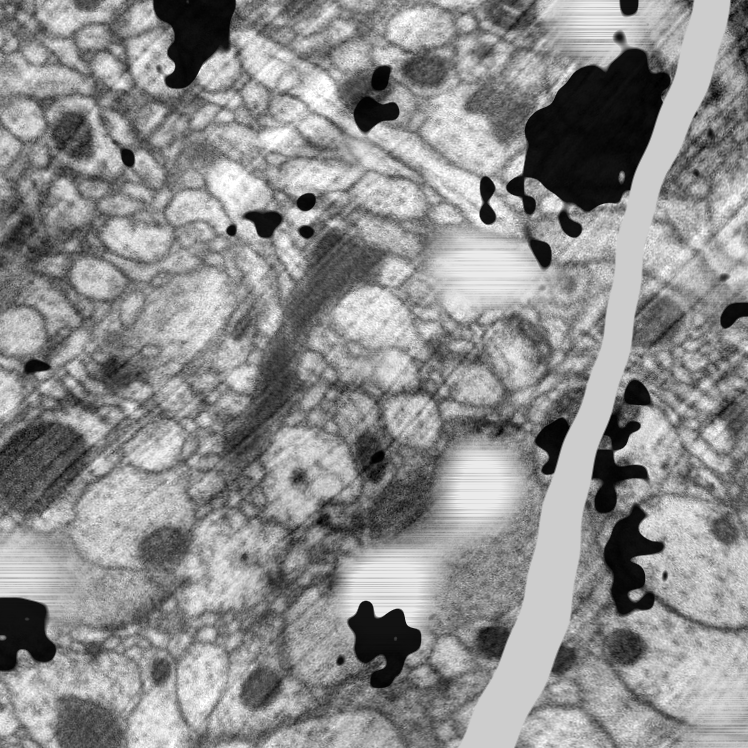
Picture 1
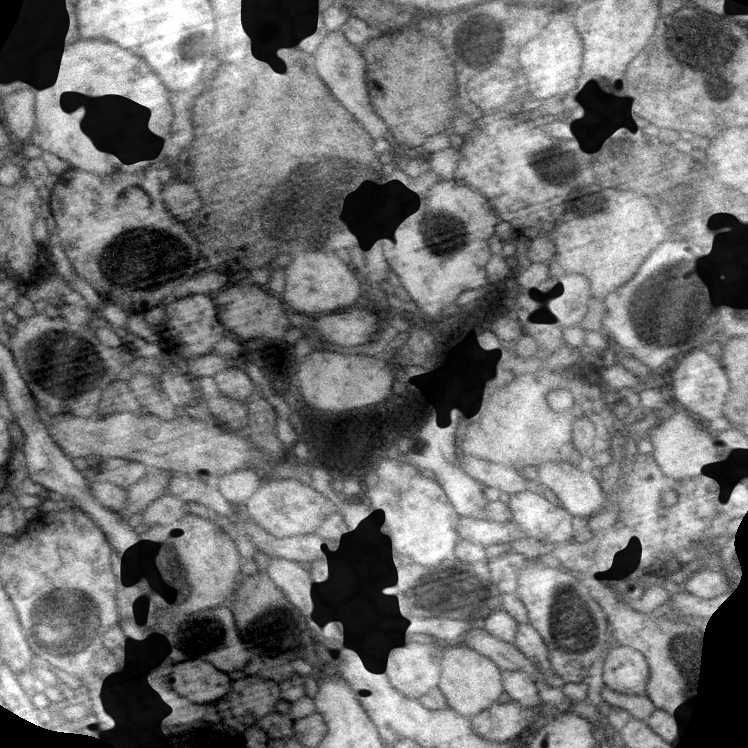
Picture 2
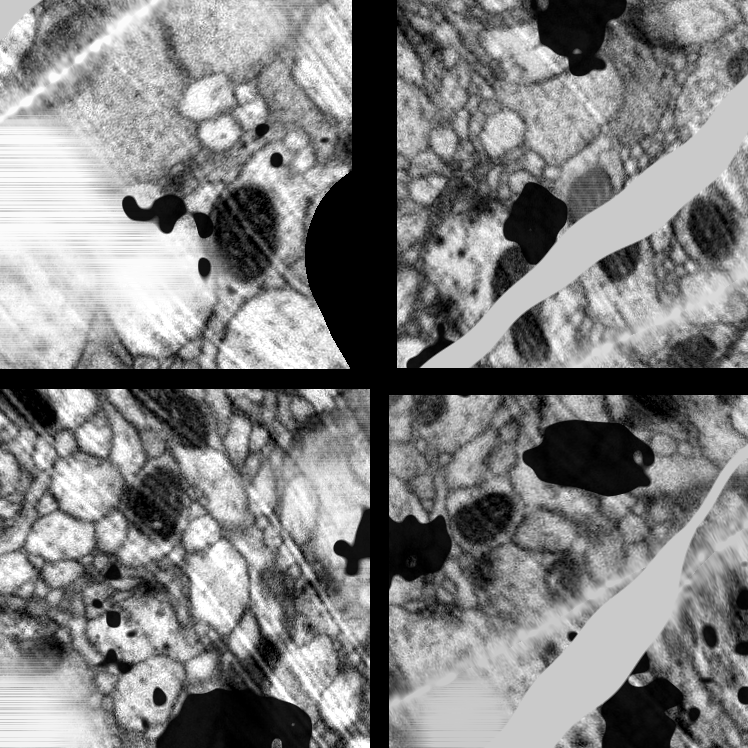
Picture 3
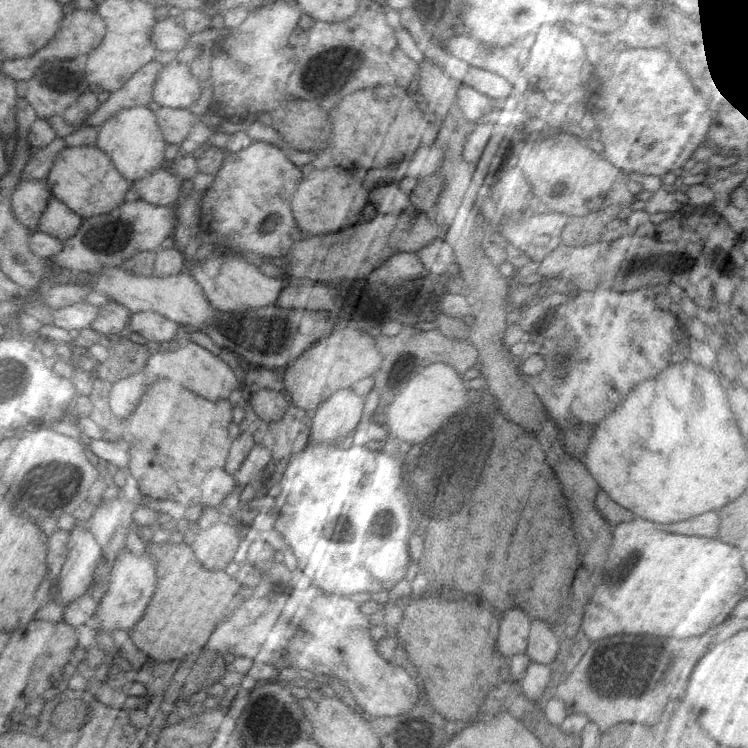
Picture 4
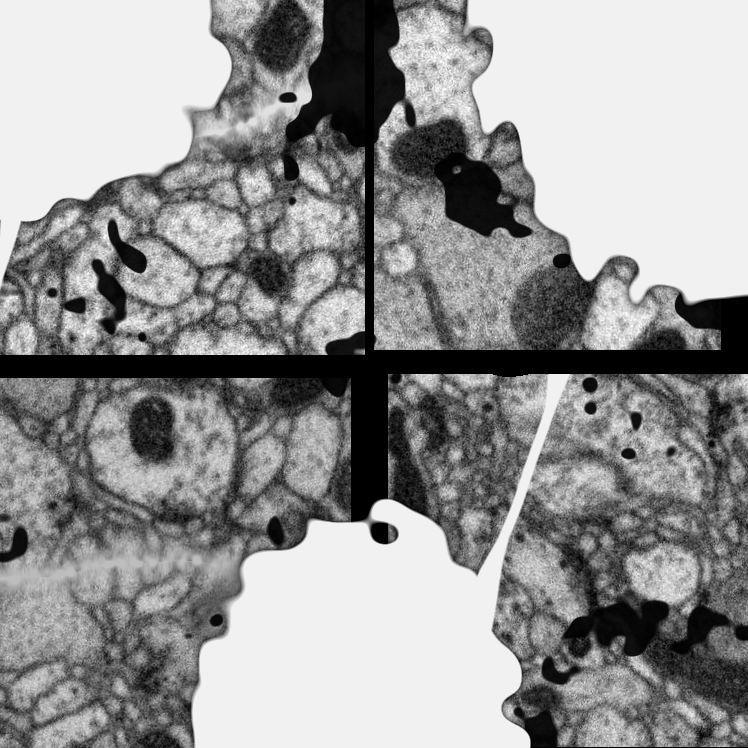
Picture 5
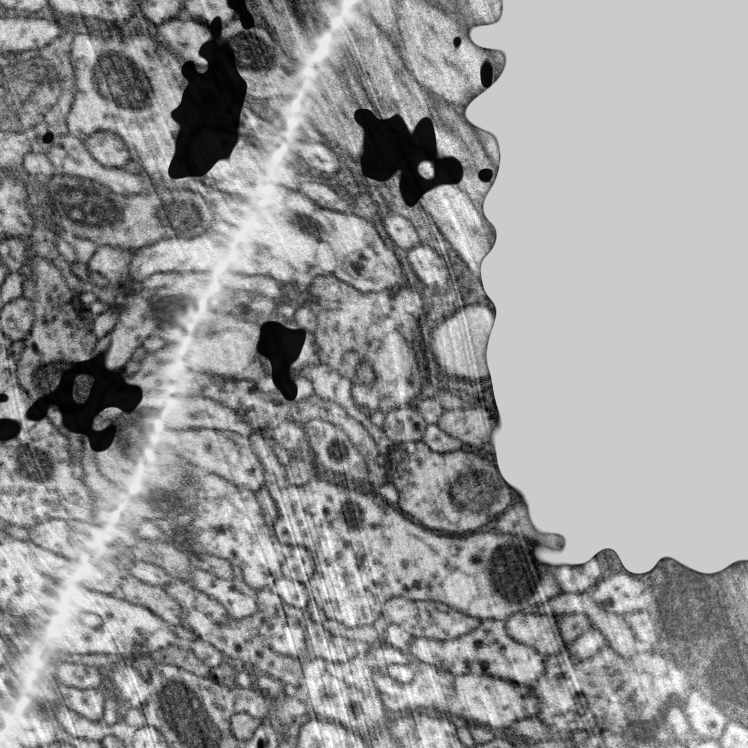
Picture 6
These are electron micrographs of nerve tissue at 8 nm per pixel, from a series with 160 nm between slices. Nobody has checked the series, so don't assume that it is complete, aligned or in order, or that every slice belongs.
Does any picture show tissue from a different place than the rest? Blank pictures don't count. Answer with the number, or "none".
6

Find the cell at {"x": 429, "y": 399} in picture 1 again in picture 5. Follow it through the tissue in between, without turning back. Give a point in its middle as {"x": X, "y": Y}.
{"x": 619, "y": 313}

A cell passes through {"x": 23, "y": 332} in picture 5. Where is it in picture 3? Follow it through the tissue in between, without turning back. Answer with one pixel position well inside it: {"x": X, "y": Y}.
{"x": 236, "y": 442}

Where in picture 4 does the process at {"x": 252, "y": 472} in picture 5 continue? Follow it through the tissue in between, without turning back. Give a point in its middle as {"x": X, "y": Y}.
{"x": 340, "y": 415}

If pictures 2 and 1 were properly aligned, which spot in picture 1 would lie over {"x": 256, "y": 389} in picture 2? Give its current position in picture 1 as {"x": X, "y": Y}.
{"x": 444, "y": 312}

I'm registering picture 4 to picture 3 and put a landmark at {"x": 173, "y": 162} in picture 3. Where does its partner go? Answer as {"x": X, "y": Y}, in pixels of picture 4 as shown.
{"x": 566, "y": 588}

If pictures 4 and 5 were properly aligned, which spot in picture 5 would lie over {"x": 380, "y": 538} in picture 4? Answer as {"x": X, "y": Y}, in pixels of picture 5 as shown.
{"x": 147, "y": 418}

